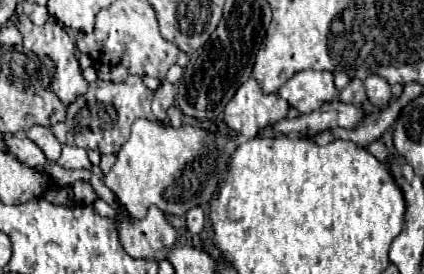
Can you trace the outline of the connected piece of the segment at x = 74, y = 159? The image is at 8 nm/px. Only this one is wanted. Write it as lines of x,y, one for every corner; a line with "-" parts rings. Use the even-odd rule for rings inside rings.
77,148
77,150
63,150
61,158
57,160
59,166
75,170
75,168
85,168
91,170
91,162
87,158
87,150
85,148

